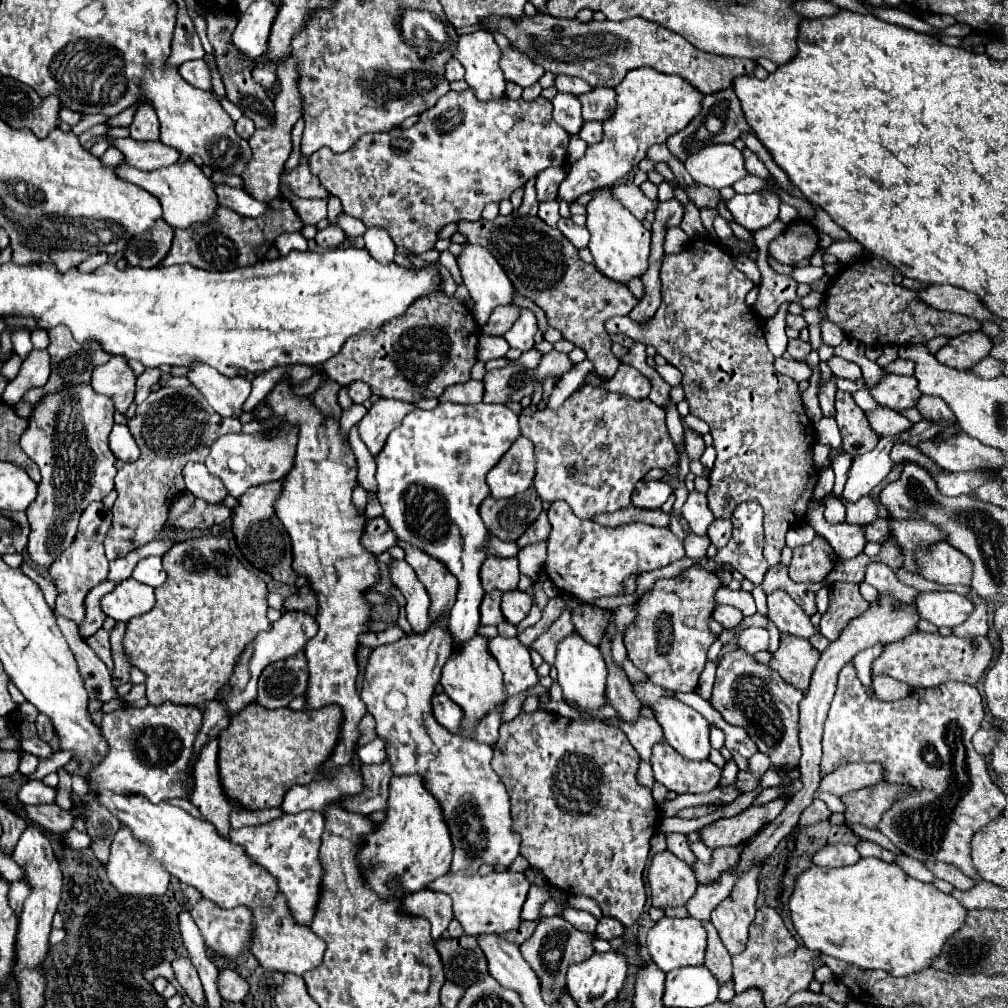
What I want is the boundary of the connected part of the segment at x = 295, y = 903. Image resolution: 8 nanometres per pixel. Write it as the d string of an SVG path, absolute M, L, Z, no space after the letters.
M304 811L298 815L282 815L258 827L242 827L230 831L230 839L242 845L250 859L266 867L278 879L278 887L288 897L288 905L294 919L302 925L308 925L312 921L318 903L320 875L322 875L318 849L322 829L324 829L324 815L320 811Z

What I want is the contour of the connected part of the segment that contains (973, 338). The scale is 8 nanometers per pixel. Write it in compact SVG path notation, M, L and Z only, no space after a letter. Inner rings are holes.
M970 331L970 333L962 333L962 335L950 339L936 353L936 359L946 367L970 369L990 353L992 345L994 343L990 341L990 337L984 335L982 331Z

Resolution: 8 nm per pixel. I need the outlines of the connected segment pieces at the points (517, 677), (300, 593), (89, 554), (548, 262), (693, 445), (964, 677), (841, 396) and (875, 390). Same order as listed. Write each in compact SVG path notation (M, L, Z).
M490 637L488 639L488 651L498 661L502 673L504 673L504 685L508 697L526 691L528 687L538 683L538 673L532 667L530 651L524 647L516 637Z
M300 587L294 595L286 597L282 605L282 611L304 611L308 615L316 615L316 609L318 609L318 603L310 587Z
M76 533L72 545L60 553L60 557L50 565L50 575L52 581L58 589L58 597L56 597L56 613L80 623L84 619L84 595L88 595L88 591L92 587L96 587L98 583L102 583L106 579L108 573L108 559L104 555L104 547L100 541L88 539L82 533Z
M498 215L494 221L460 221L460 231L468 237L468 243L478 243L496 257L514 289L544 309L548 323L558 329L566 341L586 353L600 377L610 379L616 373L620 363L610 353L610 335L604 329L604 321L614 315L628 315L634 309L638 301L628 287L604 279L594 265L578 257L578 249L572 247L558 229L548 227L538 217Z
M684 425L684 439L686 439L686 449L688 449L690 461L698 461L700 455L704 453L704 441L702 441L702 437L696 435L690 427Z
M916 631L906 639L894 641L884 647L882 655L874 661L872 673L884 673L898 681L908 683L912 689L916 687L936 687L946 681L964 681L974 685L982 673L986 671L992 659L992 645L988 637L972 637L962 639L956 635L942 637L940 633L922 633Z
M836 393L836 421L842 435L842 447L852 457L872 451L880 441L872 435L872 429L864 419L864 411L854 403L850 393Z
M886 375L870 389L870 395L880 407L888 407L892 411L916 407L918 399L922 397L916 379L904 375Z

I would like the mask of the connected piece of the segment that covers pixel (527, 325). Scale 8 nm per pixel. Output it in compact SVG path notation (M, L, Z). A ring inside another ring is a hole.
M520 309L518 321L512 325L510 331L504 333L504 339L512 349L530 351L534 347L534 333L536 333L536 317L528 309Z

